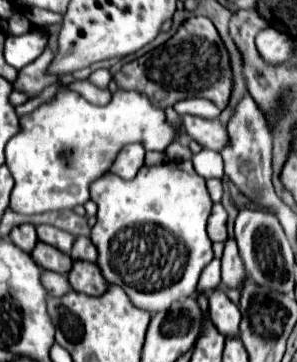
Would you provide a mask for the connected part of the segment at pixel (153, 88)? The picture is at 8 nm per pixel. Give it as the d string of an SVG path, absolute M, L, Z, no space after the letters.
M189 16L173 38L169 38L163 46L147 52L145 56L125 64L115 74L117 86L123 90L139 90L147 94L155 106L167 108L177 100L199 96L207 98L219 108L225 108L231 92L231 72L229 60L221 46L219 34L213 22L205 16Z

